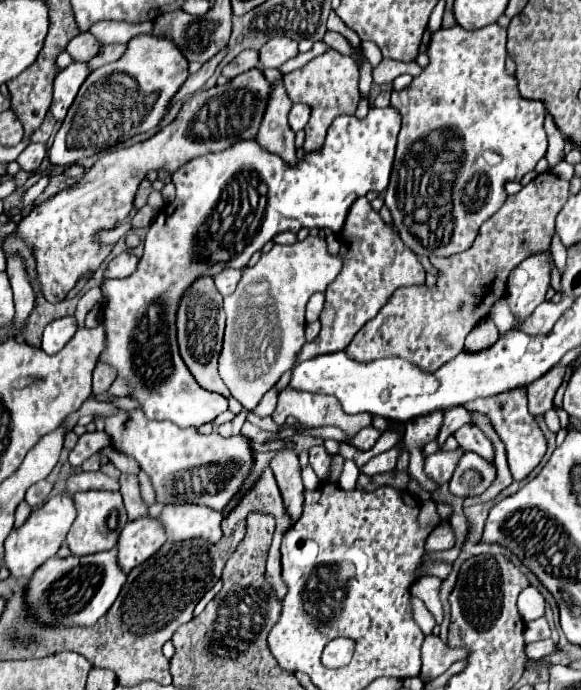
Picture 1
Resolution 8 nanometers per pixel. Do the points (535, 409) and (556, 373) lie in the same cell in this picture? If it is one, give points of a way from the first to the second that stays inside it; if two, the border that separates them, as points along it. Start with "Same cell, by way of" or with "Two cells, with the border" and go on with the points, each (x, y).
Same cell, by way of (549, 394)

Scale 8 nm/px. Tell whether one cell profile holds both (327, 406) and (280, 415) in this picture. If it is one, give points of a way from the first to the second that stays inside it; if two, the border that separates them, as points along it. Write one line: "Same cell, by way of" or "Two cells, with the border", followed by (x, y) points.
Same cell, by way of (300, 409)

